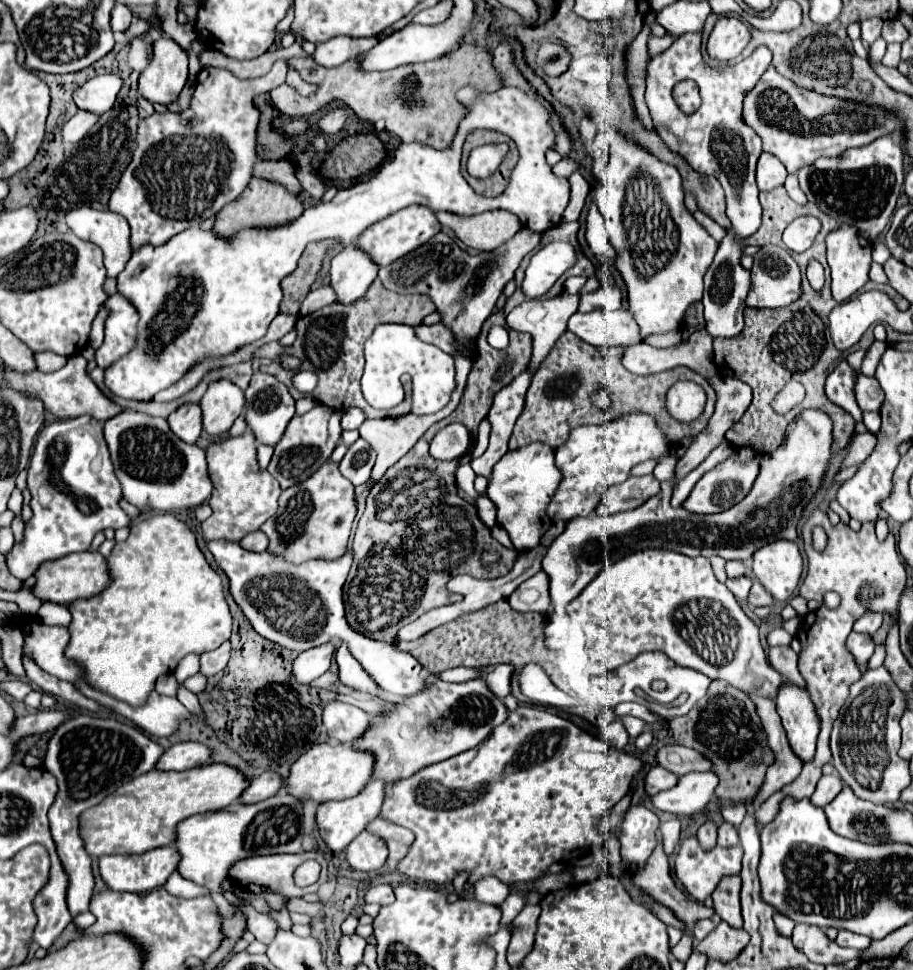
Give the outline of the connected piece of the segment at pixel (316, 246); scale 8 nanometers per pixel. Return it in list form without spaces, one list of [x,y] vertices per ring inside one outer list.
[[[338,239],[310,243],[306,247],[306,251],[302,253],[302,257],[298,261],[296,271],[282,281],[284,299],[282,299],[280,313],[284,313],[284,315],[298,315],[300,313],[300,305],[306,299],[312,283],[316,281],[318,271],[322,269],[324,257],[328,255],[330,249],[336,249],[336,247],[340,247]]]

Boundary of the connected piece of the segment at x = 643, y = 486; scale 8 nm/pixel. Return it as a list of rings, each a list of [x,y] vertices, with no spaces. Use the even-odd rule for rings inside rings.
[[[654,475],[628,477],[624,483],[610,487],[602,497],[602,507],[608,515],[638,507],[648,497],[660,491],[660,481]]]

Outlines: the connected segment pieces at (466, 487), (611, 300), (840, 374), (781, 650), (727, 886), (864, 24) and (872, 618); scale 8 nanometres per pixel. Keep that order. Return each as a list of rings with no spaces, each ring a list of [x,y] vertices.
[[[460,465],[460,467],[458,467],[458,471],[456,471],[458,487],[460,487],[472,501],[478,499],[478,493],[476,493],[476,489],[474,489],[474,479],[476,479],[476,475],[474,475],[474,471],[472,471],[470,465]]]
[[[602,285],[600,289],[592,291],[592,293],[584,293],[580,297],[580,313],[588,313],[588,311],[596,311],[596,309],[608,309],[608,311],[616,311],[622,307],[622,291],[618,287],[608,287]]]
[[[842,361],[826,379],[826,395],[832,399],[832,403],[846,409],[858,423],[862,421],[862,409],[856,403],[854,395],[854,383],[856,383],[858,371],[852,369],[846,361]]]
[[[770,647],[770,653],[768,653],[768,659],[770,659],[770,665],[782,673],[784,677],[788,677],[792,683],[800,683],[804,687],[804,679],[798,671],[798,655],[792,651],[792,647]]]
[[[728,875],[722,877],[716,891],[712,893],[714,899],[714,911],[732,927],[742,927],[742,915],[740,915],[740,877]]]
[[[872,17],[860,22],[860,27],[862,27],[862,39],[868,41],[868,45],[872,45],[872,43],[880,37],[883,23],[879,17]]]
[[[866,613],[862,615],[856,623],[854,623],[854,631],[860,631],[860,633],[876,633],[882,625],[882,613]]]

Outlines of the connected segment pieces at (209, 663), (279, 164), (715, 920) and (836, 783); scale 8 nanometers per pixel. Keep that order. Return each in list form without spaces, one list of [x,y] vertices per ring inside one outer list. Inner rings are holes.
[[[230,641],[222,643],[218,649],[214,649],[210,653],[200,655],[200,673],[206,677],[216,675],[218,671],[222,671],[226,667],[228,659],[230,659]]]
[[[286,159],[280,161],[258,161],[254,165],[254,177],[262,177],[268,181],[278,181],[282,183],[290,193],[300,193],[300,183],[294,177],[294,165]]]
[[[712,915],[710,919],[702,919],[700,923],[696,923],[696,927],[694,927],[694,939],[696,941],[702,941],[718,923],[720,923],[720,917],[718,915]]]
[[[836,773],[824,775],[820,779],[820,783],[818,783],[818,787],[816,787],[816,791],[814,791],[810,801],[814,805],[818,805],[818,807],[826,807],[840,791],[842,791],[842,779]]]

